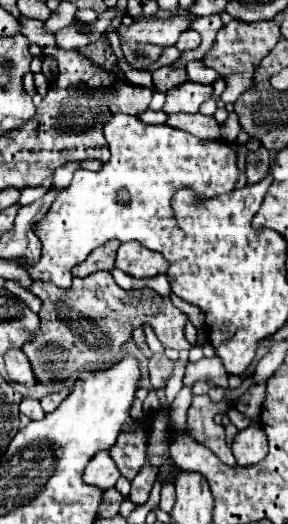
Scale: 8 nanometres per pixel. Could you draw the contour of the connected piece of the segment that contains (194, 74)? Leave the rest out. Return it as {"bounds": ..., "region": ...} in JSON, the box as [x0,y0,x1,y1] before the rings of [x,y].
{"bounds":[187,60,219,86],"region":[[[193,60],[187,64],[187,74],[189,74],[189,80],[197,82],[197,84],[213,86],[219,80],[219,74],[215,74],[215,70],[203,66],[203,62],[199,62],[199,60]]]}

